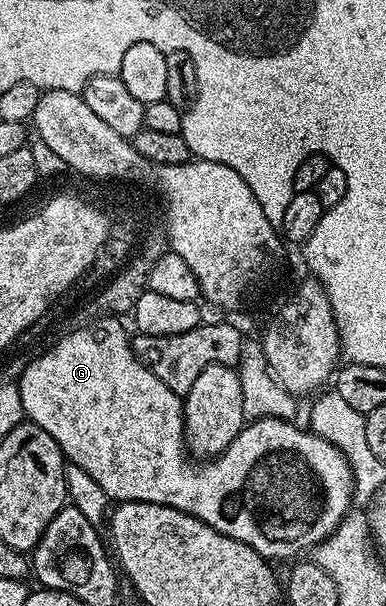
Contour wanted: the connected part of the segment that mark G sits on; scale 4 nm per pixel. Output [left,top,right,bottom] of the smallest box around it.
[17,315,353,562]

